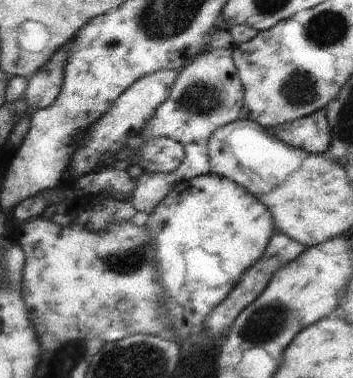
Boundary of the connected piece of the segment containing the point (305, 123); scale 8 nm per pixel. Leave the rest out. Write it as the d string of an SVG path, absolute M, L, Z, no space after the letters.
M326 109L318 110L295 122L280 125L271 132L285 144L315 154L328 150L331 140Z

